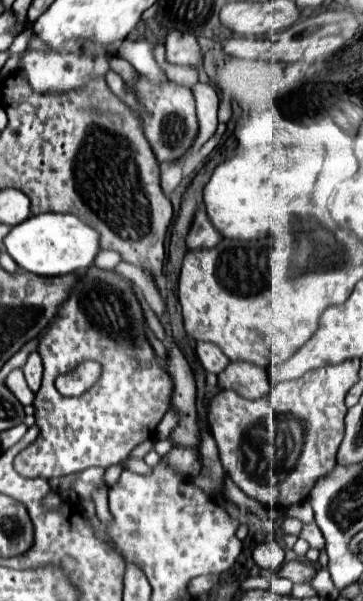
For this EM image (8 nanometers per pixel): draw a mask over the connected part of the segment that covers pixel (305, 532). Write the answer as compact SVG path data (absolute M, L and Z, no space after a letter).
M316 523L304 525L304 529L302 529L300 537L302 537L302 539L306 539L306 541L310 543L310 547L314 547L314 549L320 549L320 551L324 551L324 549L326 549L326 541L324 541L322 531L318 529L318 525L316 525Z

